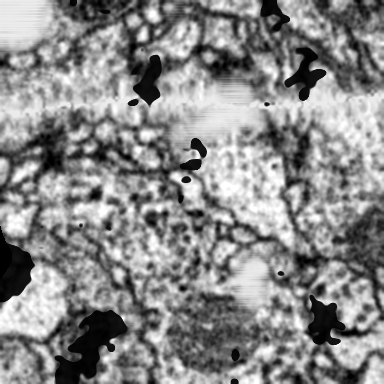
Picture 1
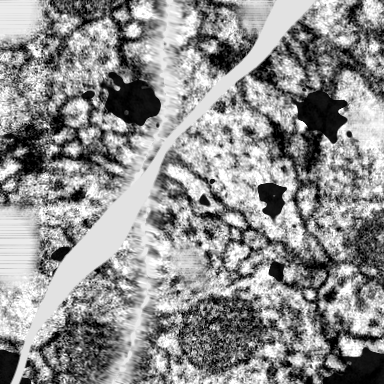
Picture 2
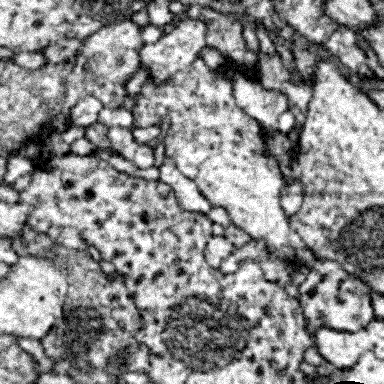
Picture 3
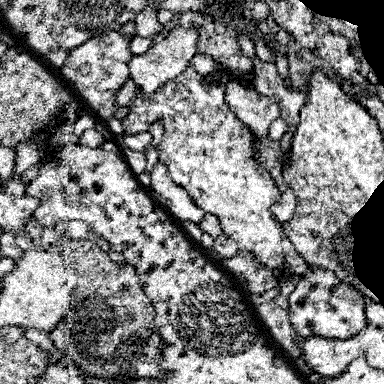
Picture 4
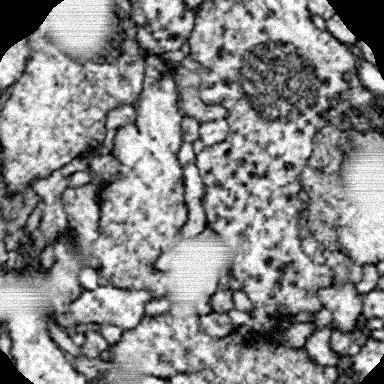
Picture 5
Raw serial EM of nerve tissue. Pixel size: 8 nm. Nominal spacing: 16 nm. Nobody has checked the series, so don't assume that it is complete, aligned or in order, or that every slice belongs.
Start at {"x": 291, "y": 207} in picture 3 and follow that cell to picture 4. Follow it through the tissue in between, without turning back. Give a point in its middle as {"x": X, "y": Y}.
{"x": 284, "y": 209}

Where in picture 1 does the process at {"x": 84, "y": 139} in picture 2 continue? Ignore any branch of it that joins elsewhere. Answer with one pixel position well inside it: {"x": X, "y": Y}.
{"x": 107, "y": 134}

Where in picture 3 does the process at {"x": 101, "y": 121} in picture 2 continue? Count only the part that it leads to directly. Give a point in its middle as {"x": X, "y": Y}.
{"x": 121, "y": 117}

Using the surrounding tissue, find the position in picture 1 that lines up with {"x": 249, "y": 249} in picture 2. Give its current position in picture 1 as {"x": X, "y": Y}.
{"x": 237, "y": 245}

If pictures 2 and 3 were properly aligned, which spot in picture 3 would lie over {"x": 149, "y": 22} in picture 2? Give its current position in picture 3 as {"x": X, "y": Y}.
{"x": 164, "y": 24}

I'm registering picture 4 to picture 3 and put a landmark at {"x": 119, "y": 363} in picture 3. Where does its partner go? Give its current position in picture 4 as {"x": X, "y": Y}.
{"x": 129, "y": 354}

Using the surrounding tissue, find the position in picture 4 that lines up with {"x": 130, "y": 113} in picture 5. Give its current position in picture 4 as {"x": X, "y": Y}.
{"x": 282, "y": 215}

